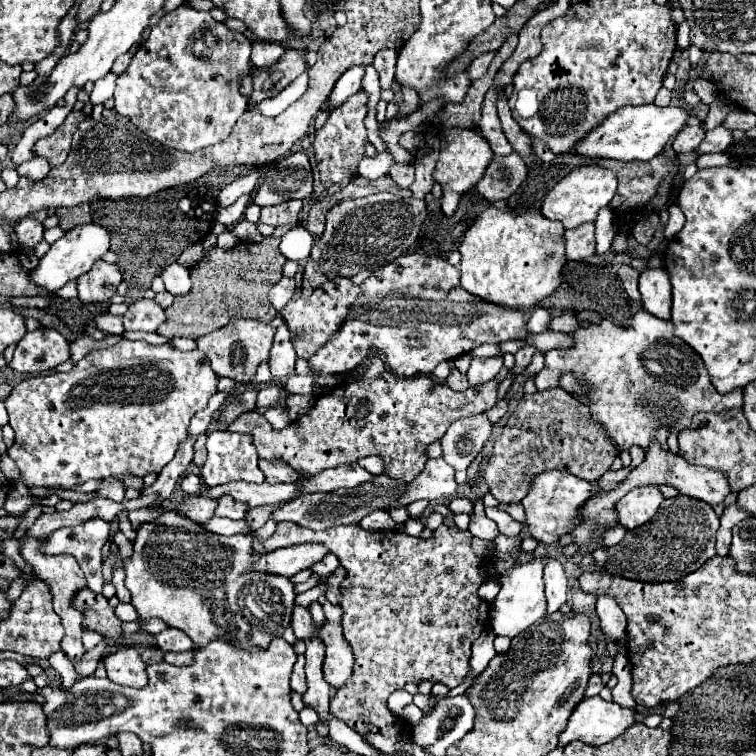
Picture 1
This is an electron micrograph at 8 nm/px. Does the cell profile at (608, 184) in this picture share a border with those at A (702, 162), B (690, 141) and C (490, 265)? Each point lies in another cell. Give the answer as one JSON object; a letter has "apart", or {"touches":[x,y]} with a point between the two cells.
{"A":"apart","B":"apart","C":{"touches":[552,219]}}

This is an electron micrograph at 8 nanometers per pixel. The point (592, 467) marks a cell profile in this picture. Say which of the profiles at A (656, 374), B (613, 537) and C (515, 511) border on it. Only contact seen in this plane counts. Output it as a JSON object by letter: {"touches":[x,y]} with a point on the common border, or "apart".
{"A":{"touches":[589,414]},"B":"apart","C":{"touches":[509,503]}}

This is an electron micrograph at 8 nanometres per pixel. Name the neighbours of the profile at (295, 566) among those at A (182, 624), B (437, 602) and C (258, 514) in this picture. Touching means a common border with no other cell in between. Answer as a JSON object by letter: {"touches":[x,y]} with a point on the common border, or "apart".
{"A":{"touches":[265,572]},"B":{"touches":[301,543]},"C":"apart"}

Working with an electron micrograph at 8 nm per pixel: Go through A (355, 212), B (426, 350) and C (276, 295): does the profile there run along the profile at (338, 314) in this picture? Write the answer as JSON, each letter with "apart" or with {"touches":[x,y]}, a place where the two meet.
{"A":{"touches":[321,285]},"B":{"touches":[340,325]},"C":{"touches":[286,303]}}

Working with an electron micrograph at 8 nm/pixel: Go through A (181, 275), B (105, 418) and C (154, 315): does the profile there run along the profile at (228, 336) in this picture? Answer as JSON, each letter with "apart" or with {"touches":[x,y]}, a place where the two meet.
{"A":"apart","B":{"touches":[209,361]},"C":"apart"}

